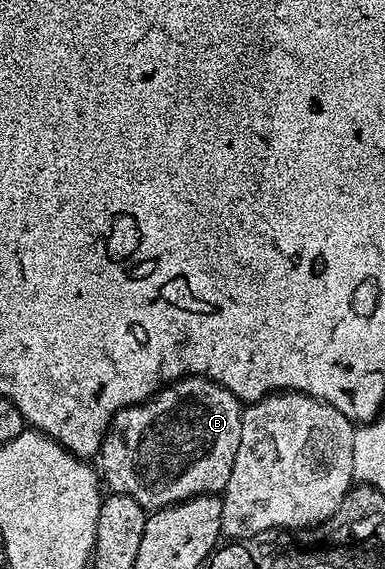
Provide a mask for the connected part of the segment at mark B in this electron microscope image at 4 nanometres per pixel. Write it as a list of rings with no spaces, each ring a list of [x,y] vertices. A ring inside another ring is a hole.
[[[188,375],[185,379],[177,379],[174,383],[168,383],[157,395],[149,398],[144,403],[135,403],[133,407],[125,407],[114,415],[114,421],[110,424],[110,430],[106,432],[102,440],[100,460],[100,479],[111,492],[132,497],[144,508],[147,513],[159,511],[165,507],[175,507],[183,503],[185,499],[194,499],[197,495],[213,495],[225,491],[228,485],[228,477],[232,477],[232,461],[236,461],[236,449],[240,449],[240,421],[242,420],[243,404],[228,389],[224,389],[216,381],[206,379],[202,375]]]

